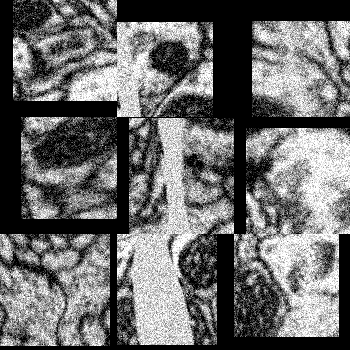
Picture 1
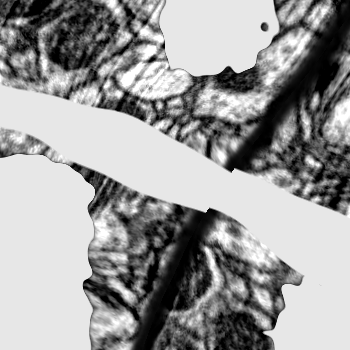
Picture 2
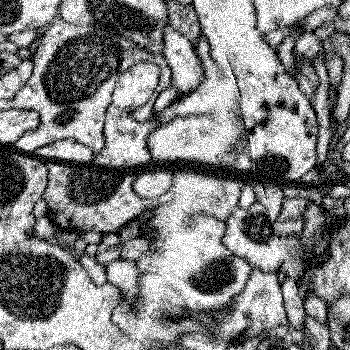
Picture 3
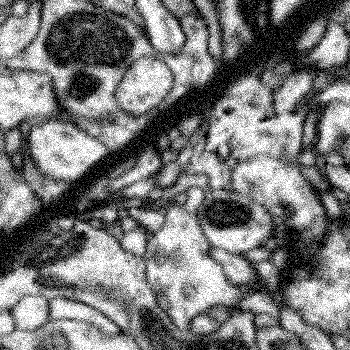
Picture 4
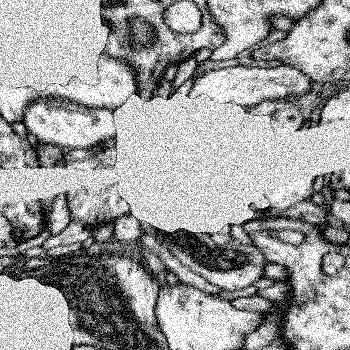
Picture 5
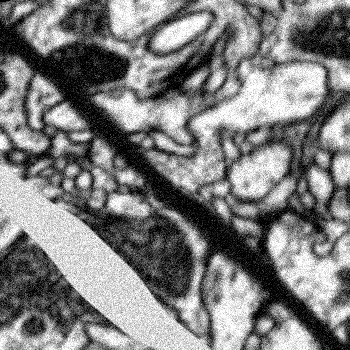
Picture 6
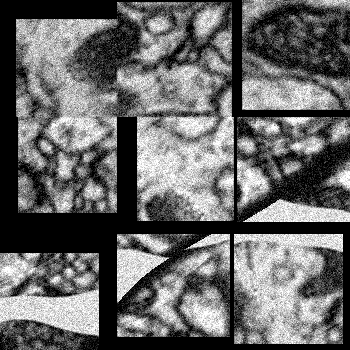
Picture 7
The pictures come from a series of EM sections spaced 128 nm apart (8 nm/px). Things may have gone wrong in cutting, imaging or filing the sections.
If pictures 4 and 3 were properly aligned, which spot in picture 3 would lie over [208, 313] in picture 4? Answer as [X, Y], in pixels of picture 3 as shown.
[231, 338]

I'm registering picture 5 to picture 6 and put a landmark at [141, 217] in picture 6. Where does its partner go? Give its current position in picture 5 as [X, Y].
[129, 246]

